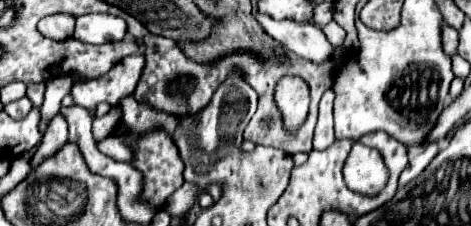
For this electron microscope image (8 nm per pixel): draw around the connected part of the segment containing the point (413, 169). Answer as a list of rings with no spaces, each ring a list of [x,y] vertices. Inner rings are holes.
[[[435,142],[433,146],[429,144],[423,152],[413,154],[413,156],[409,158],[407,168],[405,168],[405,170],[401,172],[401,176],[399,176],[399,188],[403,188],[405,184],[409,184],[411,180],[415,180],[415,178],[429,166],[429,162],[437,156],[437,152],[439,152],[439,144]]]

